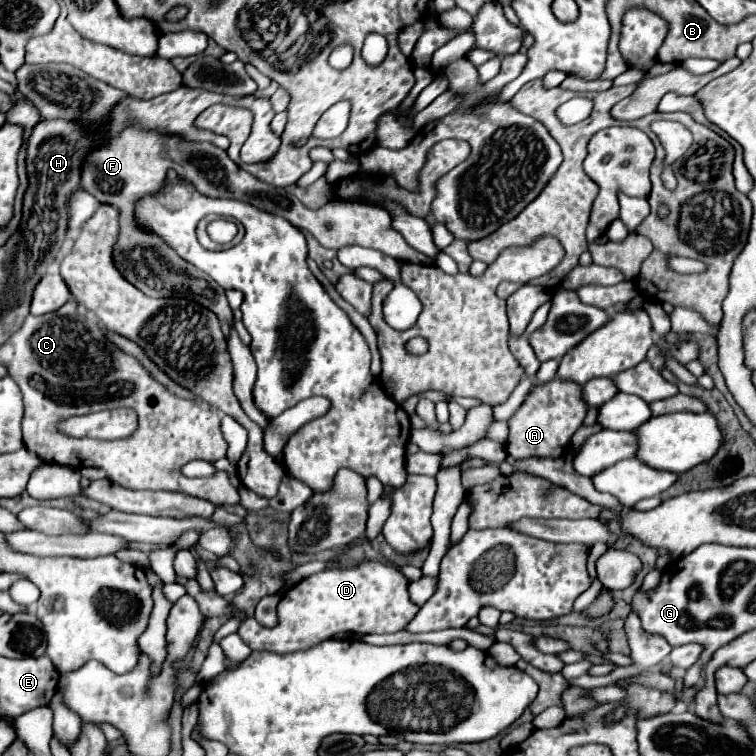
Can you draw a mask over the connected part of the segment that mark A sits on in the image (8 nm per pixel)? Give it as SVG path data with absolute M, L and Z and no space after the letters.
M558 376L550 382L534 384L524 404L508 420L506 452L516 460L528 456L562 456L570 444L572 434L582 426L582 420L586 416L586 404L580 400L580 390L580 384L562 380Z

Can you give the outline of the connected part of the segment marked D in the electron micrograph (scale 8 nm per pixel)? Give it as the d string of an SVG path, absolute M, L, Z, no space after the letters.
M360 562L352 568L330 568L300 580L282 594L282 600L278 604L276 628L262 628L254 618L248 618L242 628L238 628L238 634L252 650L288 654L308 650L336 632L398 632L404 630L406 624L410 624L416 612L418 606L412 604L408 598L408 580L402 572L380 562Z

